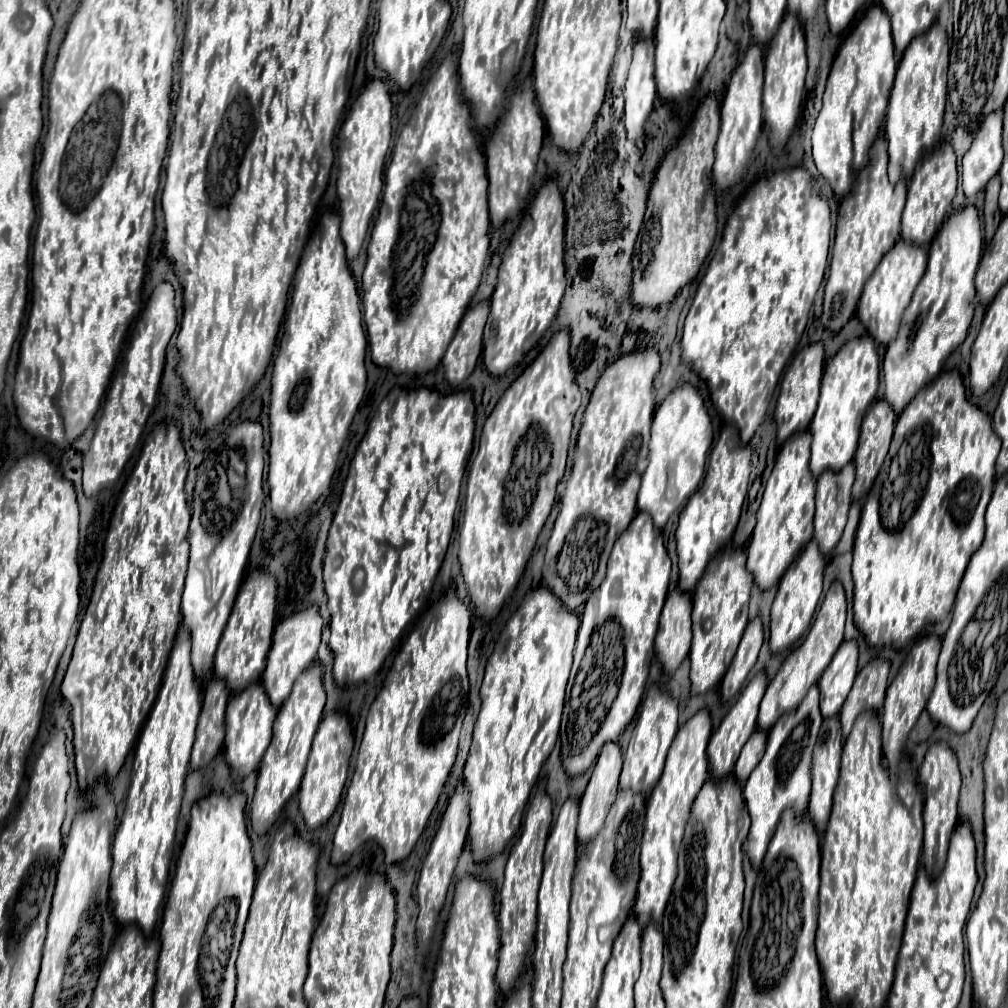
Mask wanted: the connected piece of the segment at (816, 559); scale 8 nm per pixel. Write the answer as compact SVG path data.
M811 540L779 582L779 590L777 590L777 596L771 606L771 626L769 626L771 654L781 654L781 652L789 650L809 630L809 624L813 620L815 608L817 608L821 592L823 592L823 570L825 570L825 556L821 556L817 542Z

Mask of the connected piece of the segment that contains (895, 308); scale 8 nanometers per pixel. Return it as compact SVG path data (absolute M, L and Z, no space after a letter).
M899 240L883 256L881 264L875 268L873 276L867 280L863 288L863 296L859 300L857 316L877 342L889 344L897 336L897 326L901 326L901 314L905 312L905 306L909 306L913 298L913 290L917 288L917 282L923 278L925 266L927 266L927 250L923 250L917 244L907 244Z

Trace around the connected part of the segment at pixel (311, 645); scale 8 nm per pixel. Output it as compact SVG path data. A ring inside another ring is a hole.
M309 606L309 608L289 616L281 624L277 624L275 634L273 634L273 646L267 654L267 668L263 672L263 686L265 686L265 692L267 692L269 700L273 702L273 706L279 708L281 702L285 702L285 698L289 696L289 690L293 688L293 682L297 680L301 670L305 670L307 666L311 666L315 662L315 654L321 644L321 628L323 628L323 618L319 616L317 606Z

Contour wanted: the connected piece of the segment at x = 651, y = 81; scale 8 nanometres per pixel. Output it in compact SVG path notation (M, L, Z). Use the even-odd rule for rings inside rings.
M637 40L633 52L633 64L629 70L629 78L625 84L625 128L627 138L637 140L643 134L645 122L653 112L653 104L657 98L655 78L653 78L653 56L655 44L653 40Z

